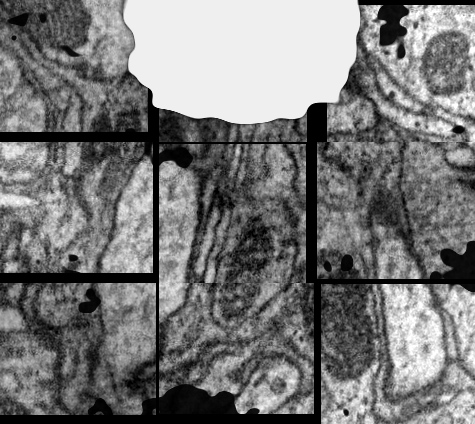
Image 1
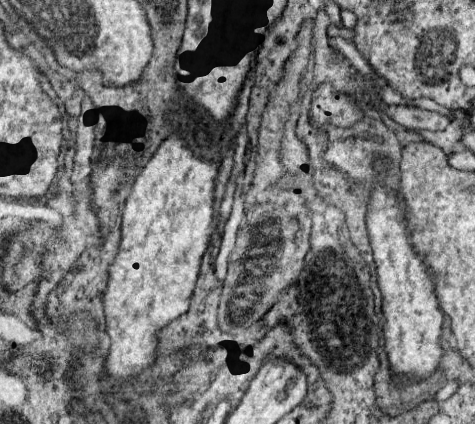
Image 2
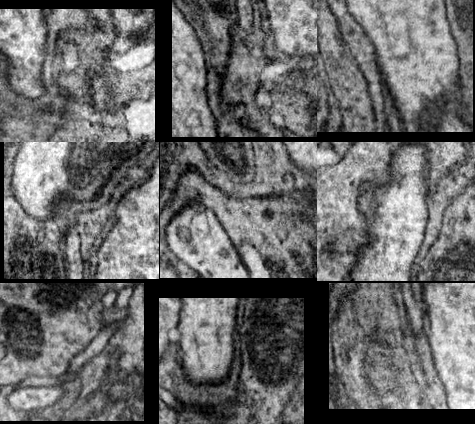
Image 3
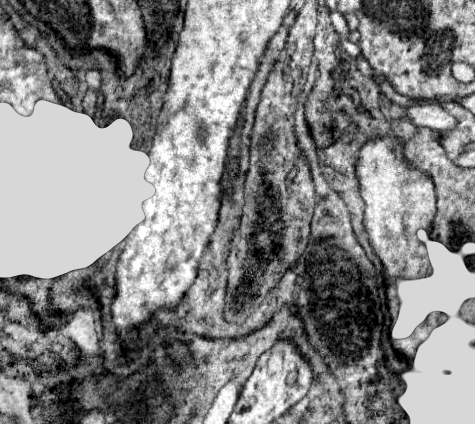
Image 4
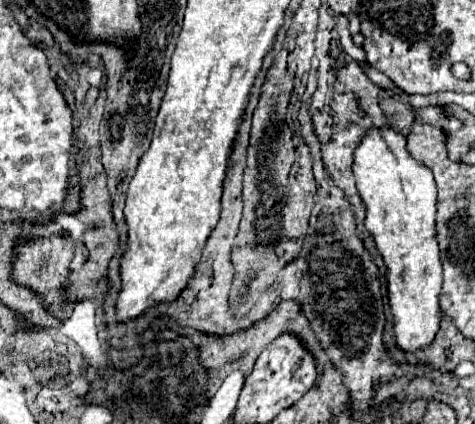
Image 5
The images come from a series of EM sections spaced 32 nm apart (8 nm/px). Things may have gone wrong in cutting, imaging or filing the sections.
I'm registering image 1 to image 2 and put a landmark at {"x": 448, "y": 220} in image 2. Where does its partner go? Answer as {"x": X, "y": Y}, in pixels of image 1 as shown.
{"x": 448, "y": 216}

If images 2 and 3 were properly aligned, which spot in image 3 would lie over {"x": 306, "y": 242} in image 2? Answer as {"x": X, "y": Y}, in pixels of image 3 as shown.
{"x": 338, "y": 368}

